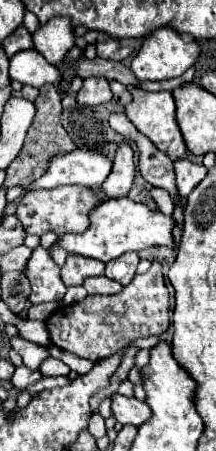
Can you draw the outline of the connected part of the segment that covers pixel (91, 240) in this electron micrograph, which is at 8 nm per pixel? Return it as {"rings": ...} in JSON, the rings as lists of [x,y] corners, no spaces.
{"rings":[[[120,197],[120,199],[108,199],[104,205],[96,207],[90,215],[92,225],[88,227],[88,231],[84,233],[68,233],[62,235],[56,243],[56,247],[62,247],[68,253],[80,253],[84,257],[92,257],[98,261],[112,261],[118,259],[120,255],[128,253],[128,251],[142,251],[154,245],[164,245],[170,249],[176,249],[174,243],[174,227],[176,227],[176,219],[170,215],[164,215],[162,211],[152,211],[150,207],[146,207],[144,203],[134,203],[128,197]]]}

